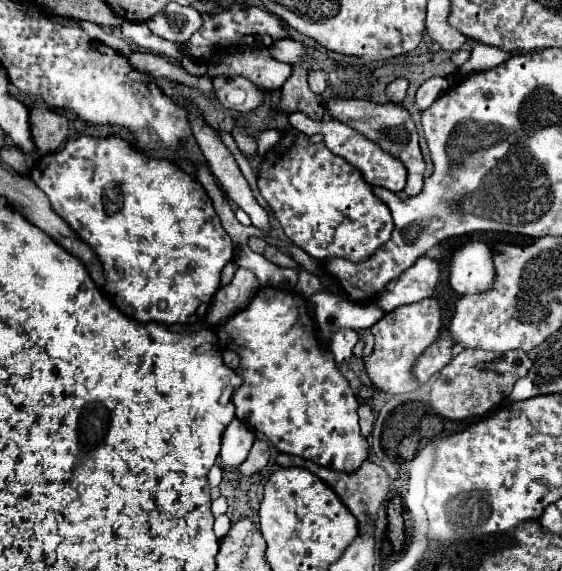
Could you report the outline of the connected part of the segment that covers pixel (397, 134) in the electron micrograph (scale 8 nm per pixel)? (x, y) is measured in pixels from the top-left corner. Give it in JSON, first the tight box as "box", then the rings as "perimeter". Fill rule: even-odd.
{"box":[329,99,425,197],"perimeter":[[[331,99],[329,101],[329,111],[331,115],[357,129],[359,133],[363,133],[367,139],[375,141],[377,145],[381,145],[387,153],[391,153],[393,157],[397,157],[399,161],[405,163],[409,177],[407,177],[407,187],[405,187],[405,195],[415,197],[419,195],[419,191],[423,189],[423,177],[425,177],[425,161],[419,149],[419,135],[415,129],[415,123],[411,119],[411,115],[407,113],[407,109],[397,107],[397,105],[379,105],[379,103],[371,103],[371,101],[357,101],[357,99]]]}

